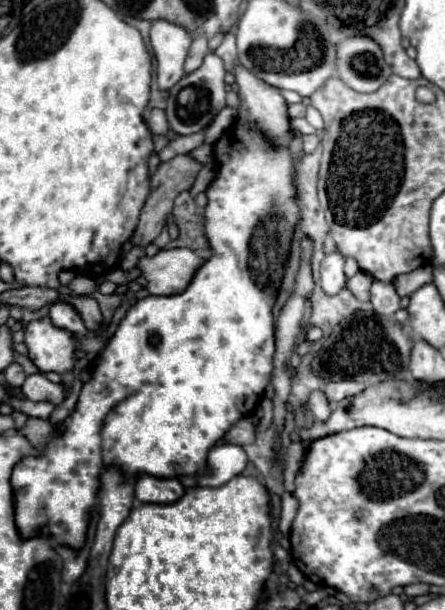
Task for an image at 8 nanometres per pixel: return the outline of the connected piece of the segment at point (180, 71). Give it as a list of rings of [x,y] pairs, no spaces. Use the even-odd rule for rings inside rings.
[[[168,20],[152,22],[150,44],[160,90],[170,90],[184,76],[184,60],[192,40],[192,34],[178,24]]]

